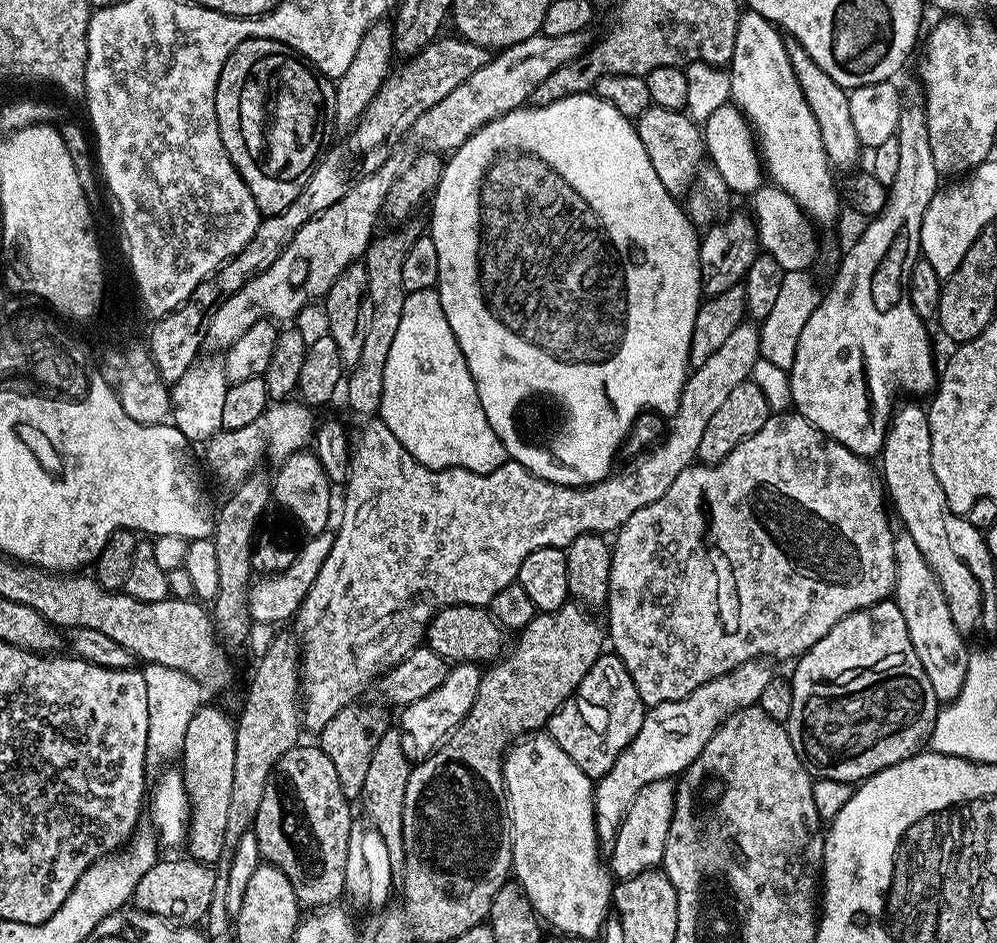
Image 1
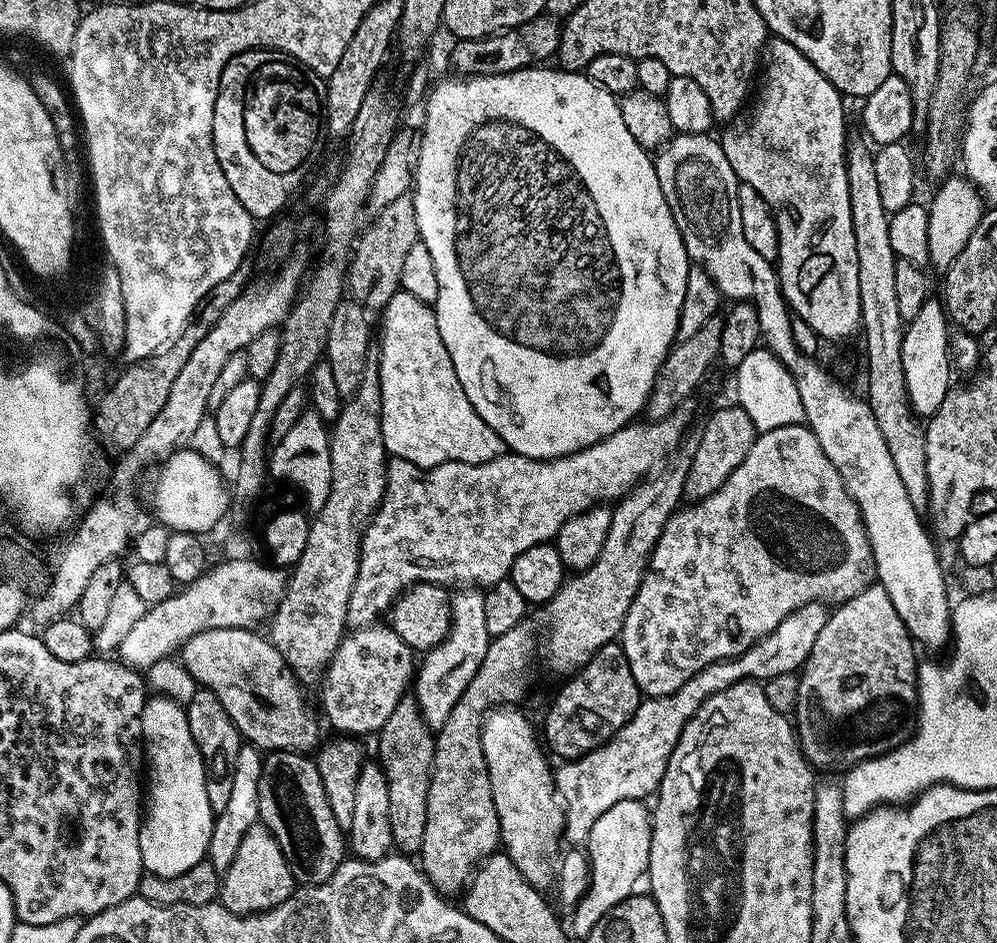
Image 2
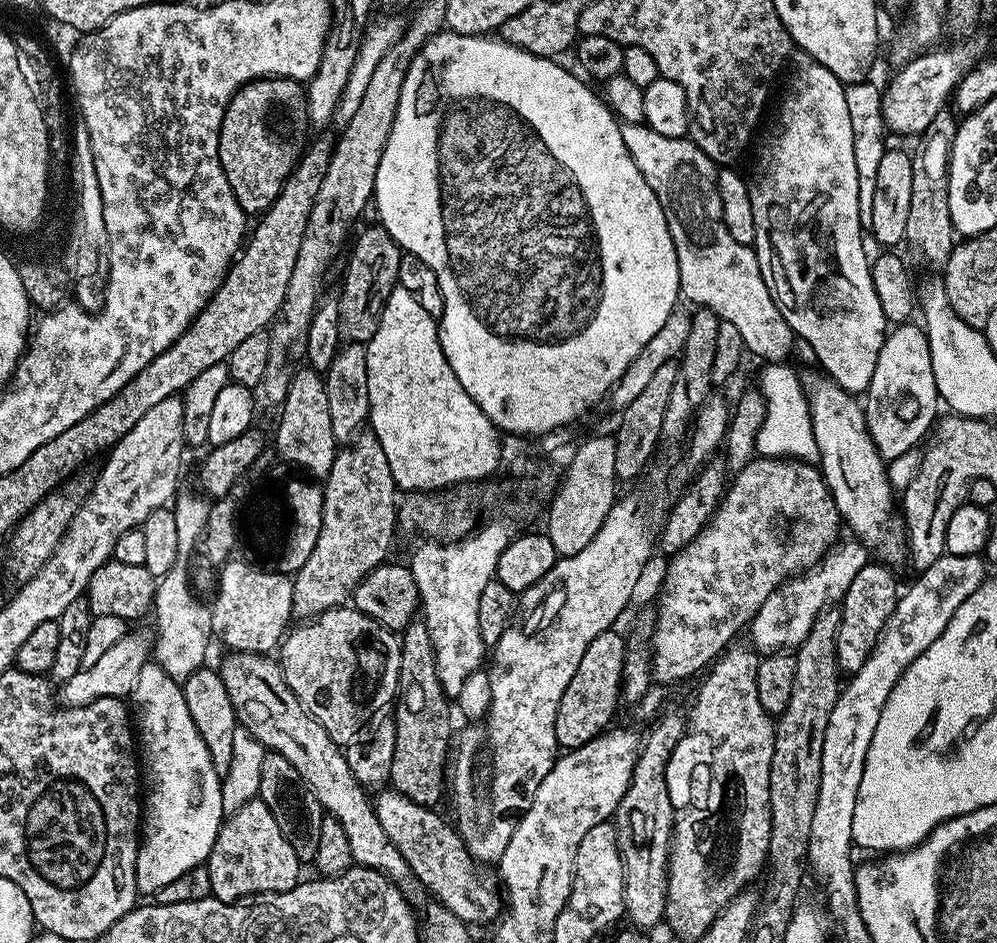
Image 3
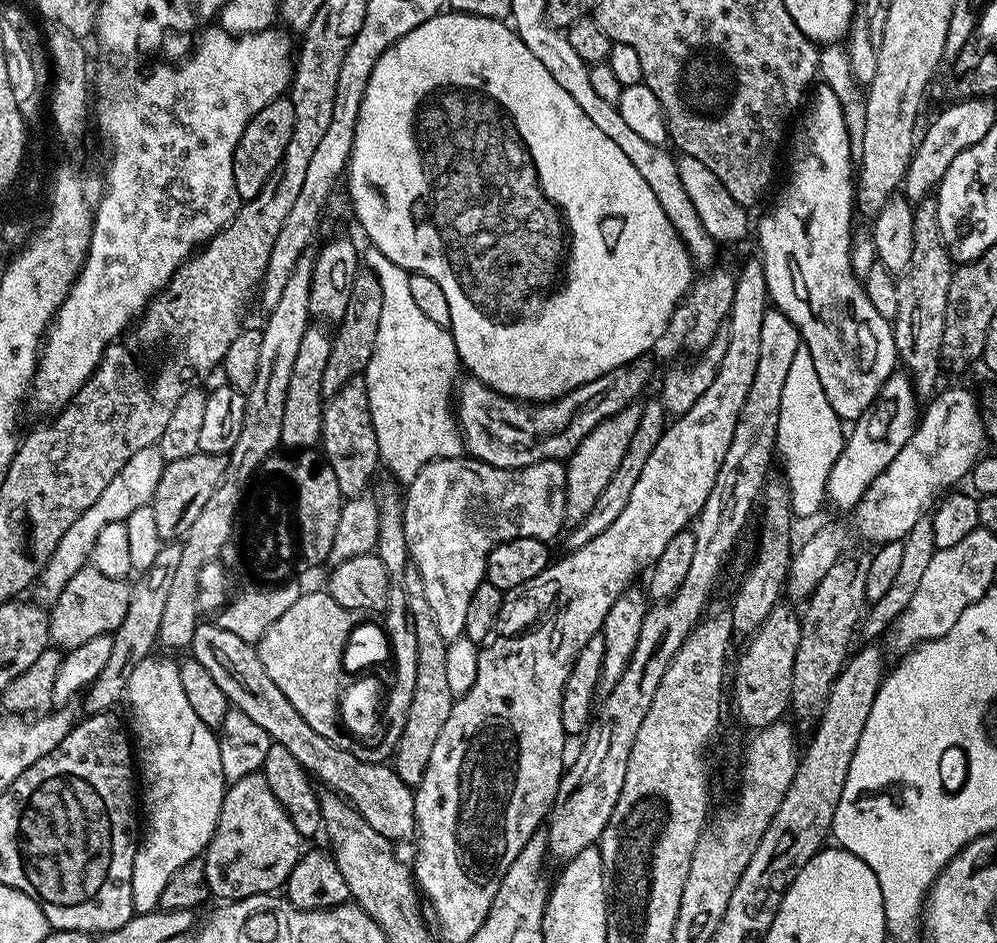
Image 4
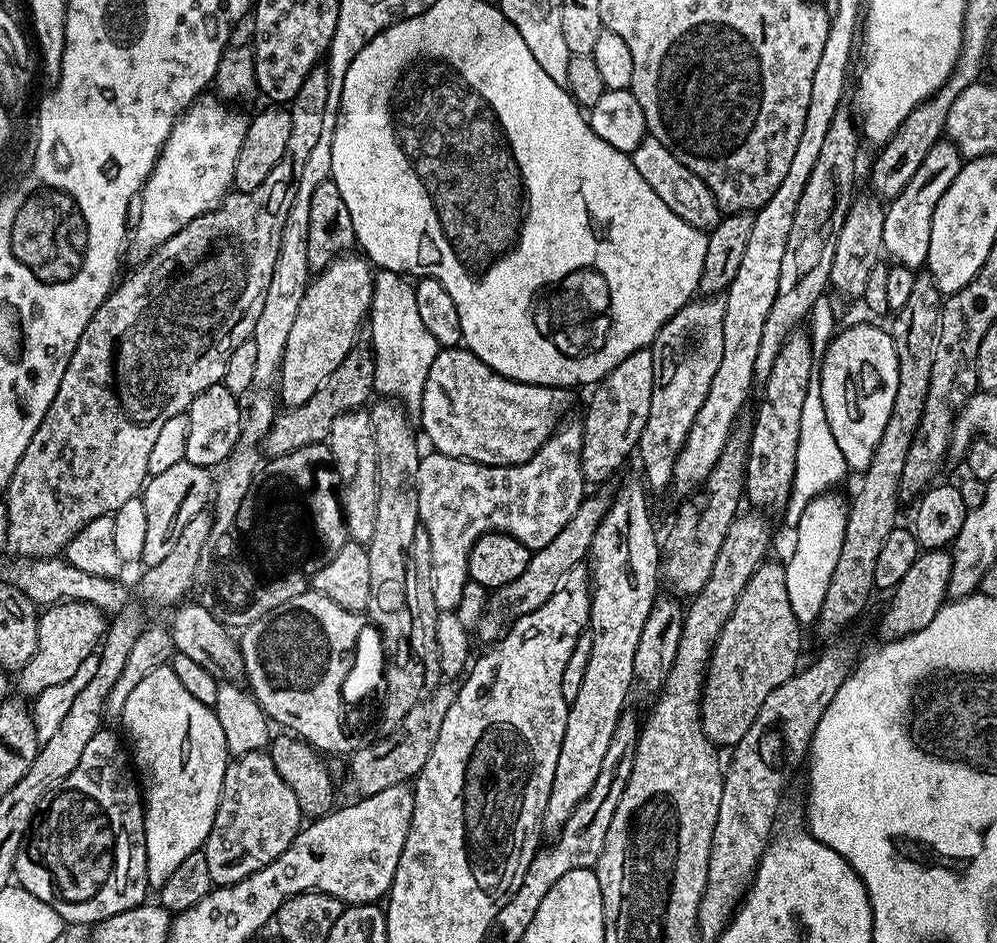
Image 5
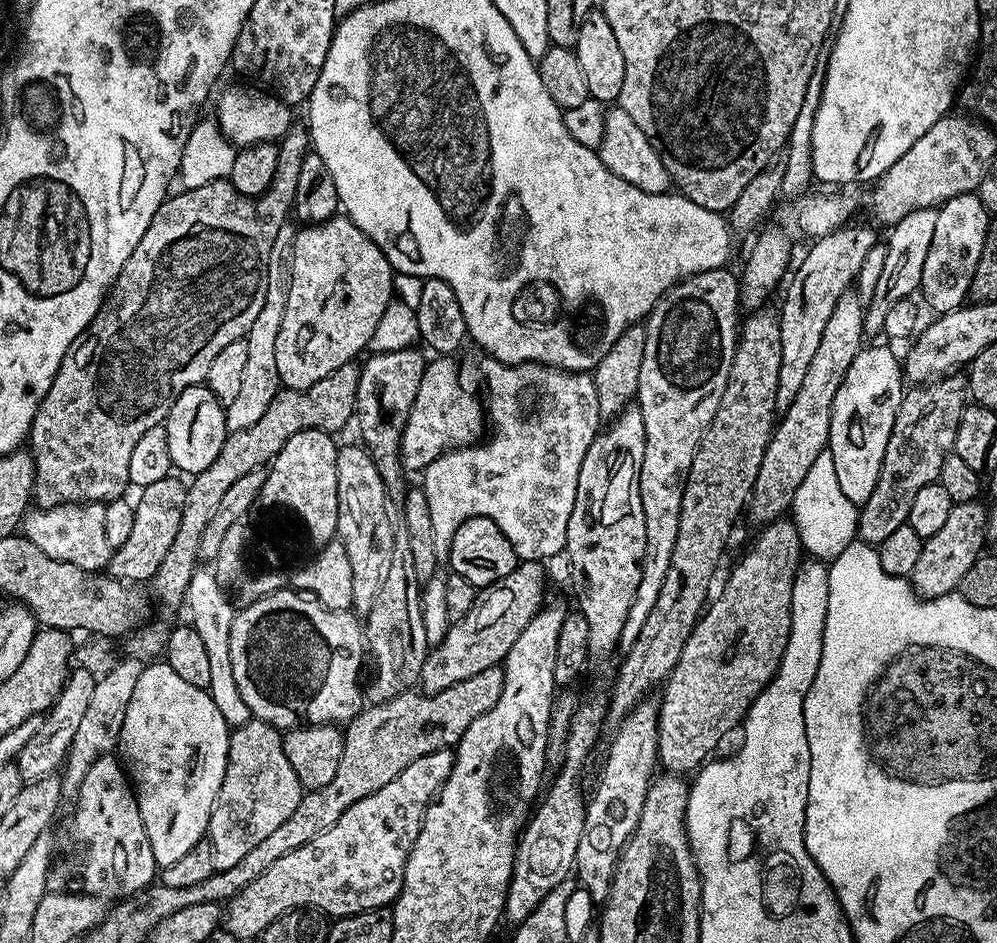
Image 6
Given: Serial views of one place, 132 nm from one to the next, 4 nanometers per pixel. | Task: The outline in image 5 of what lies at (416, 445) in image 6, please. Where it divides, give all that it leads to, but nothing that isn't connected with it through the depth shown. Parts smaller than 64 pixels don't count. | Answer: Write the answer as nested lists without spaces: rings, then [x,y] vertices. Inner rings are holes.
[[[463,346],[439,349],[427,374],[426,386],[418,416],[433,451],[443,456],[458,457],[476,464],[508,467],[528,461],[552,436],[561,421],[562,402],[569,393],[565,389],[541,384],[518,383],[498,375],[473,352]]]

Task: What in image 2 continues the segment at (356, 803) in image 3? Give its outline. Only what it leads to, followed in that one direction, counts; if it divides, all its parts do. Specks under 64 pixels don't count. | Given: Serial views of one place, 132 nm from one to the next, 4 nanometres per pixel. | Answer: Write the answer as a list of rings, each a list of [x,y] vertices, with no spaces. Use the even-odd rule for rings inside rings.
[[[211,628],[210,630],[202,630],[185,641],[179,649],[178,656],[184,665],[184,669],[196,679],[197,685],[199,685],[200,688],[208,688],[211,690],[218,698],[218,702],[222,702],[222,710],[226,710],[226,714],[230,714],[234,726],[247,743],[254,744],[261,750],[308,750],[304,748],[310,747],[312,743],[315,745],[317,740],[316,720],[312,717],[311,710],[304,706],[305,689],[302,687],[300,681],[293,676],[291,668],[284,663],[282,654],[278,654],[278,650],[272,645],[271,639],[269,639],[267,635],[259,636],[258,633],[259,631],[250,628]]]

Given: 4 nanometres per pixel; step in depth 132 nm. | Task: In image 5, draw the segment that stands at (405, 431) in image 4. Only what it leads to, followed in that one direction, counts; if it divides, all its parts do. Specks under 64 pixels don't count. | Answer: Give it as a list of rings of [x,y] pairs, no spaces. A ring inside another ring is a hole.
[[[377,271],[372,278],[374,294],[372,295],[372,311],[370,313],[370,324],[372,320],[372,336],[370,343],[372,352],[376,356],[374,366],[375,391],[381,397],[391,398],[399,402],[409,413],[416,414],[420,411],[420,403],[423,398],[423,387],[426,386],[427,374],[438,351],[438,345],[434,334],[422,326],[422,317],[418,314],[418,305],[414,299],[414,284],[407,275],[399,272]]]

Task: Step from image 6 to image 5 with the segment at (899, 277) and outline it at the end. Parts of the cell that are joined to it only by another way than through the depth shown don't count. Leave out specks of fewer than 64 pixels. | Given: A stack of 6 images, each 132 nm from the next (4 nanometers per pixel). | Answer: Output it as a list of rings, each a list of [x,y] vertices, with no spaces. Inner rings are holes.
[[[941,142],[935,144],[922,158],[922,166],[914,170],[914,178],[906,182],[906,190],[902,190],[884,209],[884,225],[882,238],[884,251],[893,256],[897,265],[909,270],[920,270],[925,267],[927,254],[930,250],[931,223],[934,220],[934,210],[946,190],[950,189],[955,176],[962,167],[962,157],[955,144]]]

